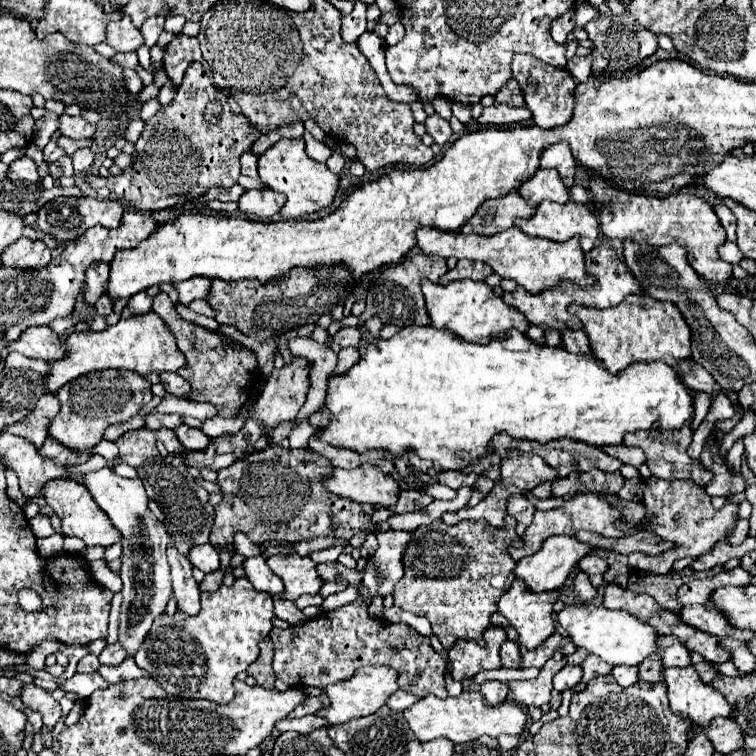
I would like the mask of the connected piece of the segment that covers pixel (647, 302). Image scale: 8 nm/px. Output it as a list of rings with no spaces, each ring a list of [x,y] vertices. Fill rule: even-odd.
[[[627,295],[619,305],[609,309],[571,305],[569,313],[579,317],[593,355],[609,371],[621,371],[635,361],[665,361],[675,367],[681,359],[691,357],[691,331],[677,307],[669,301],[657,301],[647,295]]]

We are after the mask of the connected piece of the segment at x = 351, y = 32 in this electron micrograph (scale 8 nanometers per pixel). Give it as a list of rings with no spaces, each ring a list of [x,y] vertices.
[[[357,1],[353,11],[349,15],[341,17],[341,37],[345,41],[349,41],[349,43],[357,41],[359,35],[367,31],[367,27],[365,27],[365,9],[367,9],[367,5]]]

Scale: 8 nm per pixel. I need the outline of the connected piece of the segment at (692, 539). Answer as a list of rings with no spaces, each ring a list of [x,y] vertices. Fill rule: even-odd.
[[[649,477],[645,481],[643,491],[643,505],[645,505],[645,519],[639,523],[639,529],[651,531],[659,535],[663,541],[673,543],[671,549],[649,557],[643,553],[629,555],[629,567],[649,571],[649,573],[669,573],[671,565],[681,557],[699,557],[707,553],[717,541],[723,540],[729,530],[736,525],[738,516],[738,503],[727,501],[719,510],[713,509],[711,497],[705,493],[703,487],[689,481],[665,481],[657,477]]]

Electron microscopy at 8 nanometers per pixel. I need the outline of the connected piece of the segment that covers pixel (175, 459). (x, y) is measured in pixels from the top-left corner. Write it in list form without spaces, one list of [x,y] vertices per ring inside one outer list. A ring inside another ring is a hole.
[[[147,427],[135,429],[135,431],[127,431],[123,433],[115,445],[119,447],[119,461],[131,465],[137,469],[147,495],[151,499],[155,499],[157,503],[161,503],[163,513],[165,513],[165,529],[171,529],[171,533],[175,533],[177,529],[177,549],[187,555],[191,547],[207,543],[209,541],[209,533],[213,527],[213,507],[207,503],[207,491],[203,487],[197,487],[195,479],[187,473],[187,467],[183,463],[183,459],[179,457],[179,451],[183,449],[181,443],[177,441],[175,433],[171,429],[157,429],[151,431]],[[157,441],[161,441],[167,447],[167,457],[161,457],[157,451]]]

